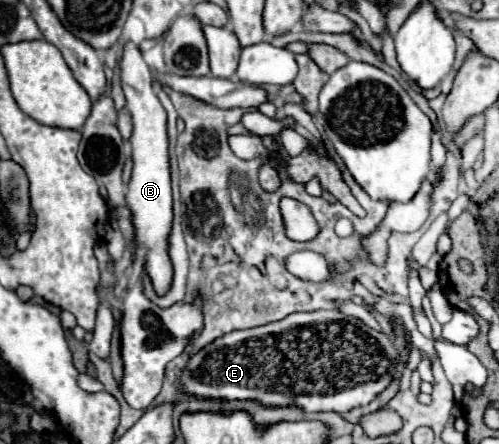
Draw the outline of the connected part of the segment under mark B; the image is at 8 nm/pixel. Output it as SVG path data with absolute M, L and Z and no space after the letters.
M125 41L123 57L119 63L119 79L121 89L127 99L127 109L133 117L133 175L127 191L127 207L133 213L133 225L137 229L137 241L141 241L147 249L145 267L153 281L153 287L159 295L165 295L171 285L171 261L167 255L167 237L171 231L173 219L173 199L171 199L171 177L169 177L169 153L167 153L167 113L153 91L153 77L143 59L143 53L137 43Z

